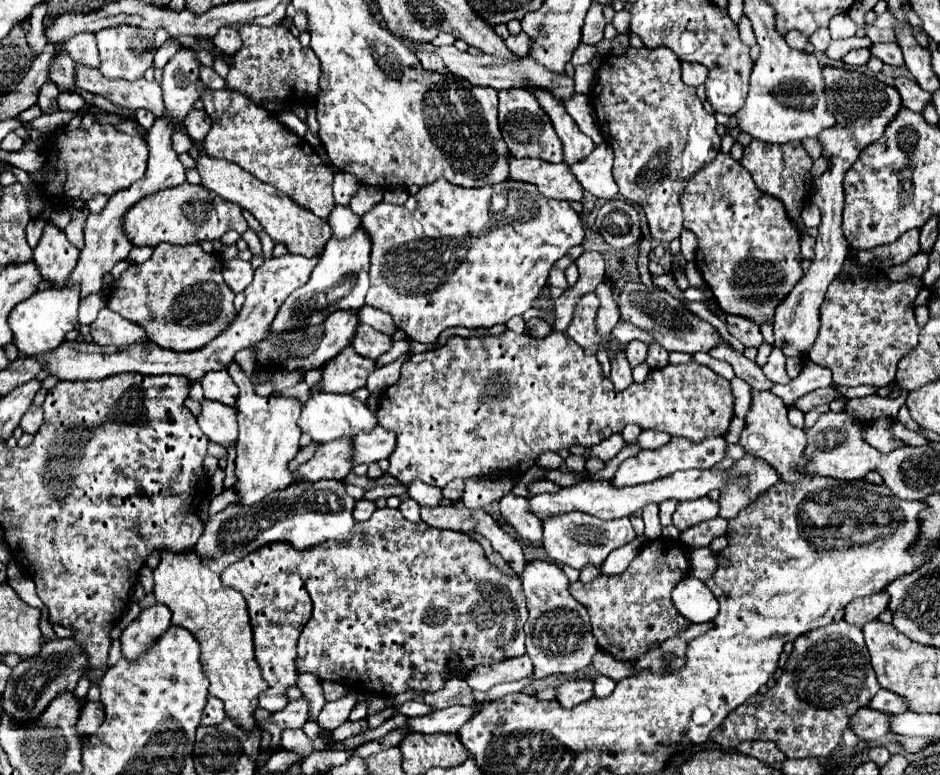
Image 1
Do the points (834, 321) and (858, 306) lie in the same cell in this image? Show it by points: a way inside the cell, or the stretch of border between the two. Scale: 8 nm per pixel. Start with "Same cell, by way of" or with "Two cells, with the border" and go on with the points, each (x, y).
Same cell, by way of (846, 314)

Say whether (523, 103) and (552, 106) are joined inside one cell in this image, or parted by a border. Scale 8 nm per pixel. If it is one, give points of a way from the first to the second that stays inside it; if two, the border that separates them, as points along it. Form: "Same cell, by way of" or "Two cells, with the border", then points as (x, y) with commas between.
Two cells, with the border (524, 89), (534, 95), (537, 103), (541, 104), (543, 111), (549, 116), (555, 128), (555, 133), (562, 143), (564, 162)

